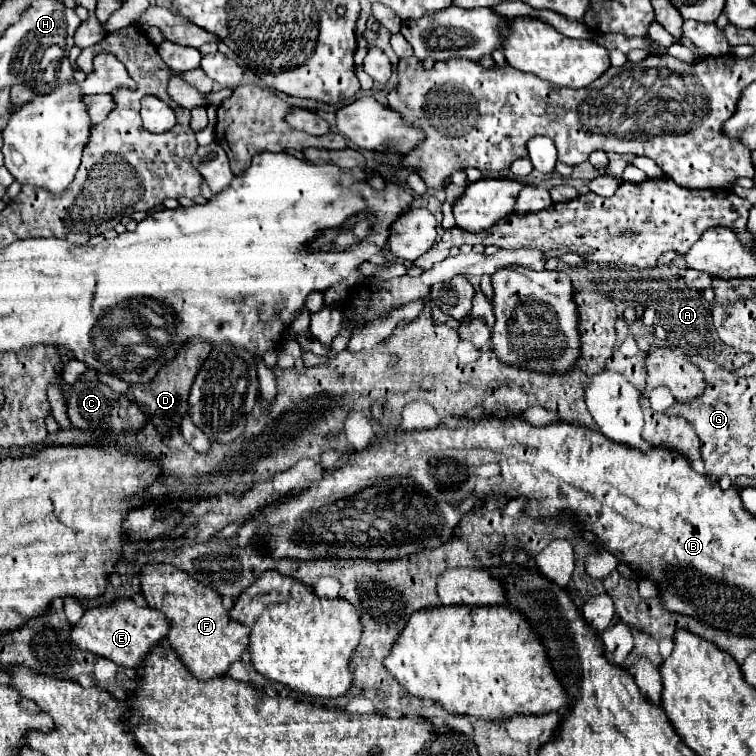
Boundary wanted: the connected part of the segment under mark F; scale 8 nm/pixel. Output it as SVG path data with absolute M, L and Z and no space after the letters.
M144 565L140 583L148 605L164 613L170 621L172 629L168 643L194 677L206 681L218 675L226 675L228 667L240 661L242 653L248 649L250 633L248 627L230 619L218 591L194 581L188 573L176 569L174 565Z

